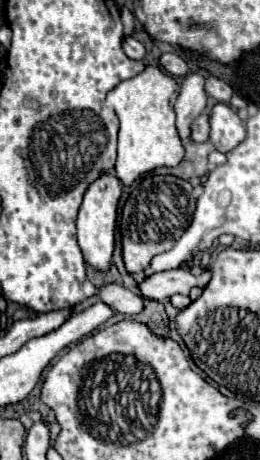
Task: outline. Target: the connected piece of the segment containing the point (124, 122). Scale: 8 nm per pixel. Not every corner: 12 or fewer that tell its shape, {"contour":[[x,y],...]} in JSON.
{"contour":[[158,66],[108,92],[116,178],[178,166],[180,84]]}

